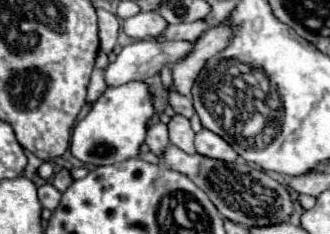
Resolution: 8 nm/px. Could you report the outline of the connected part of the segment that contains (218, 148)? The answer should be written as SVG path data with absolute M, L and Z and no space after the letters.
M202 130L196 134L196 152L208 158L216 158L222 162L234 162L238 158L238 154L230 148L228 142L224 142L218 134L210 132L210 130Z

